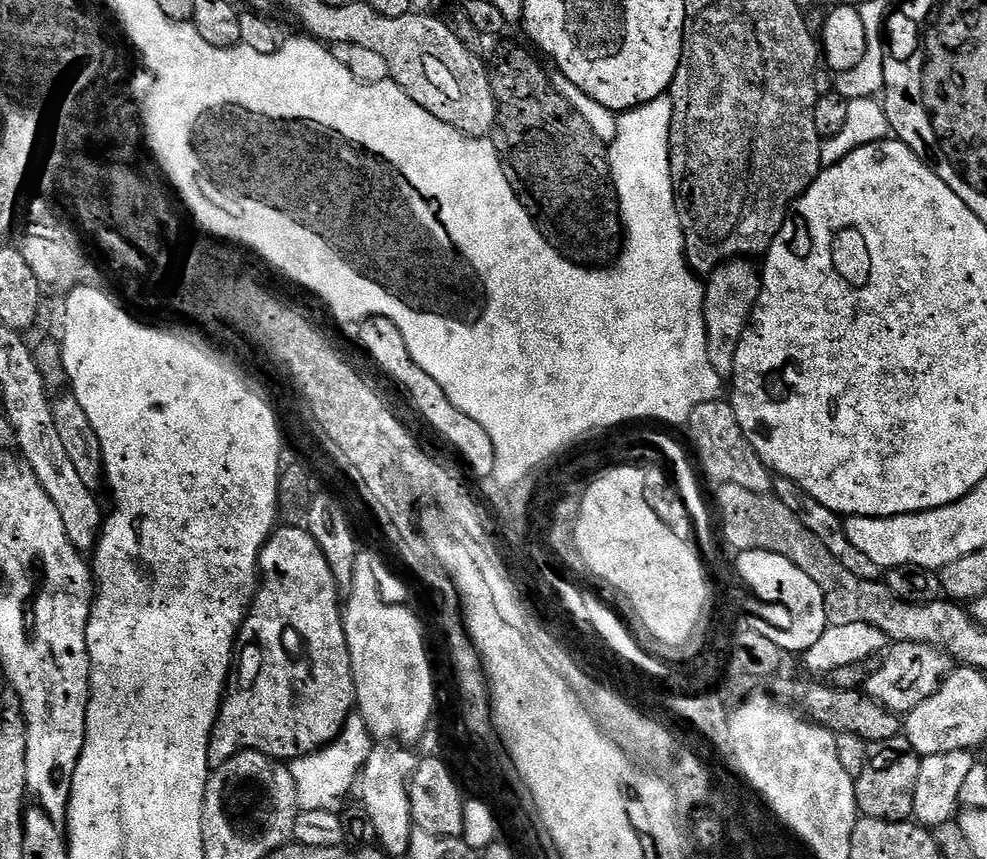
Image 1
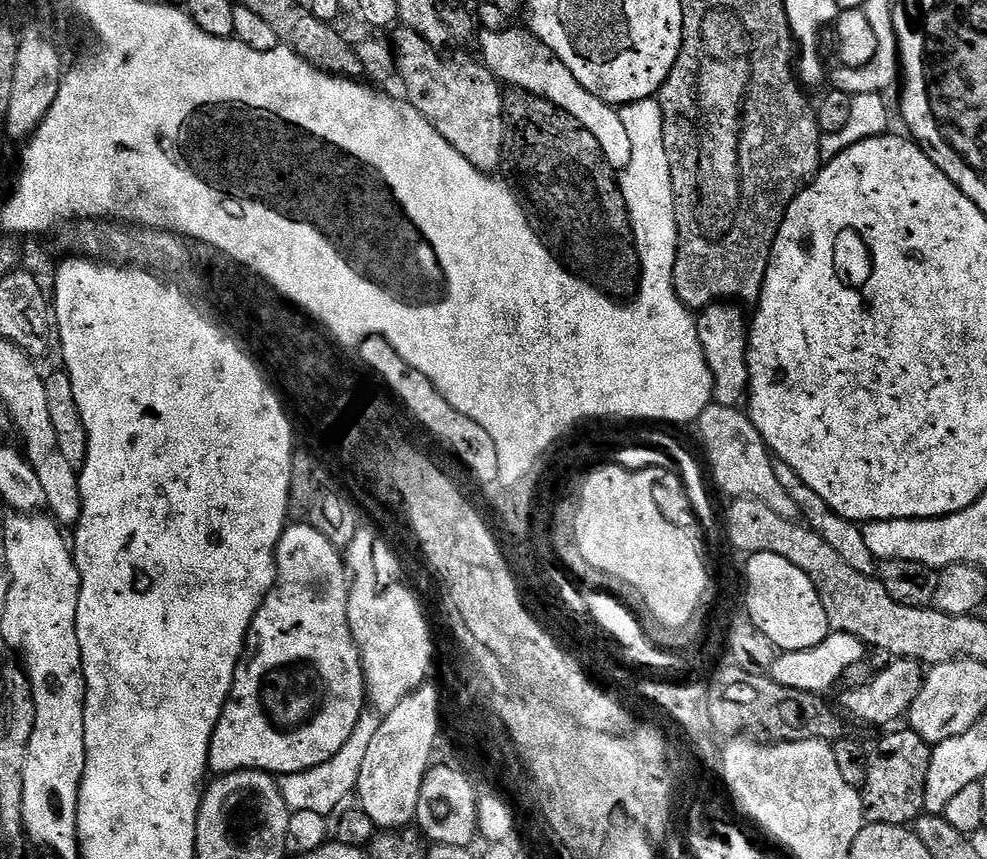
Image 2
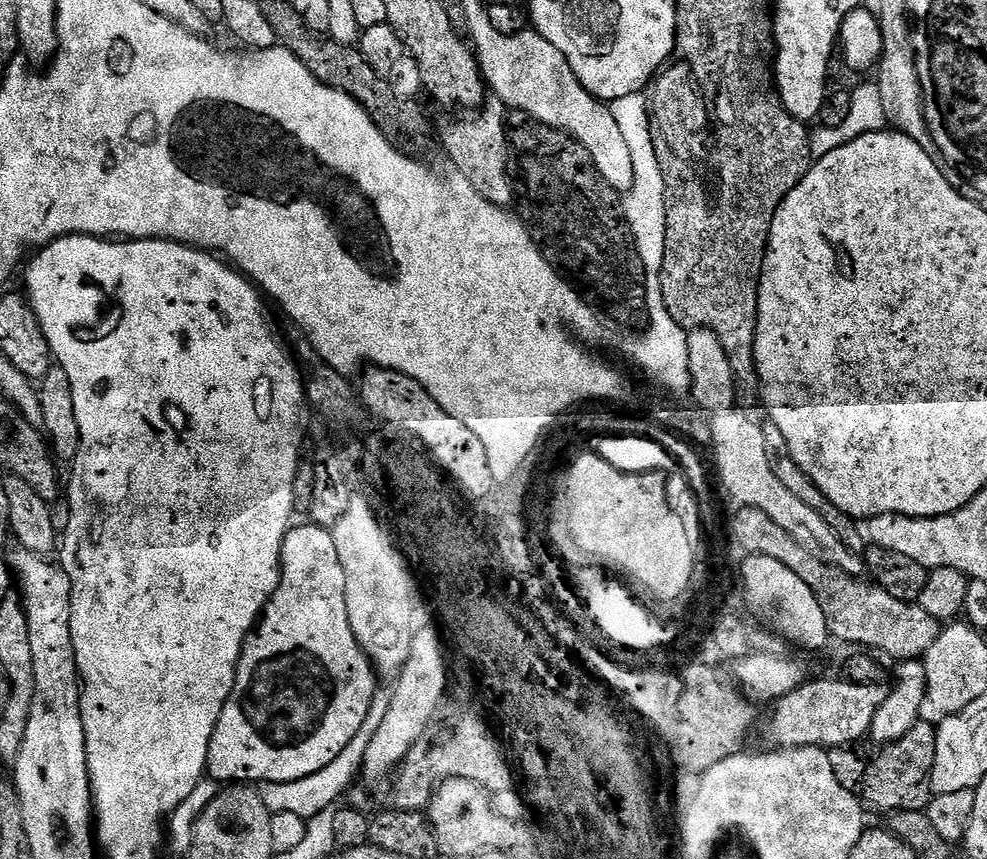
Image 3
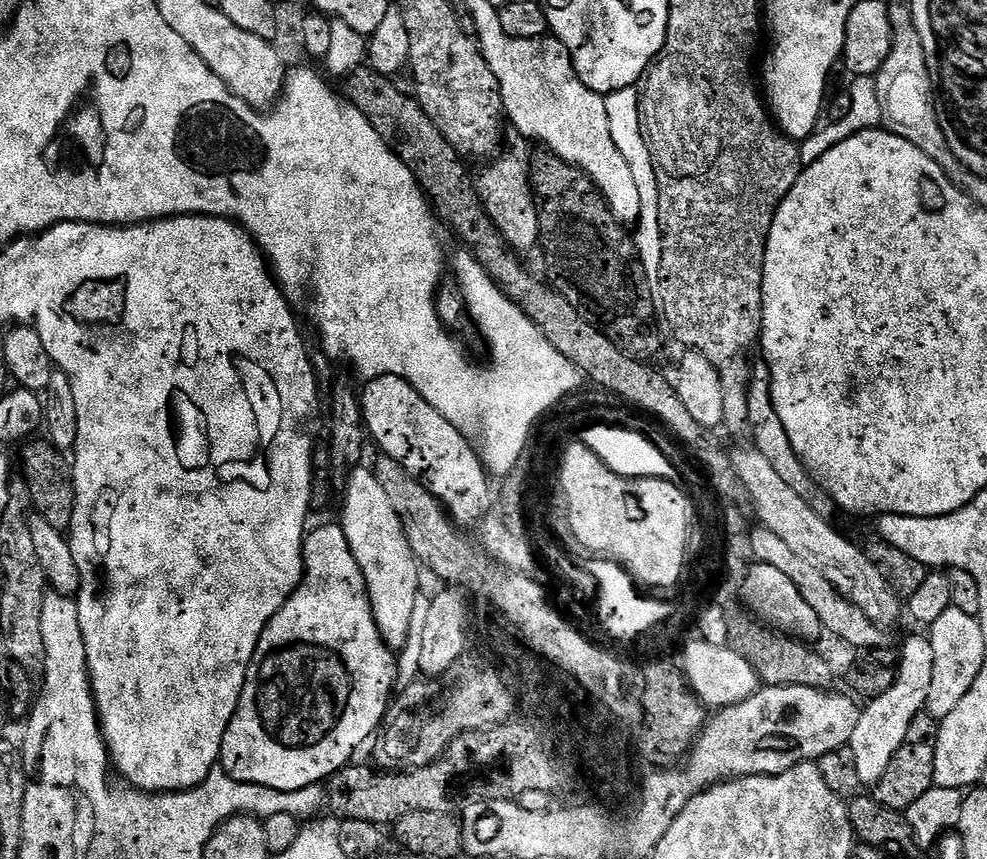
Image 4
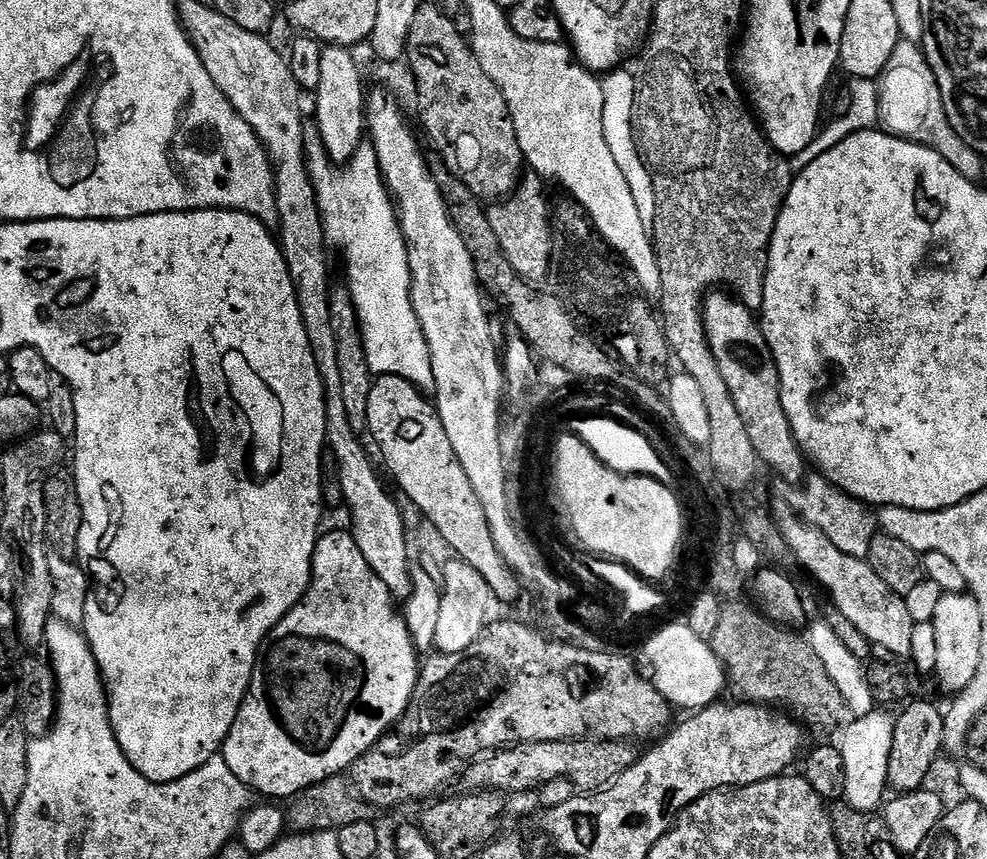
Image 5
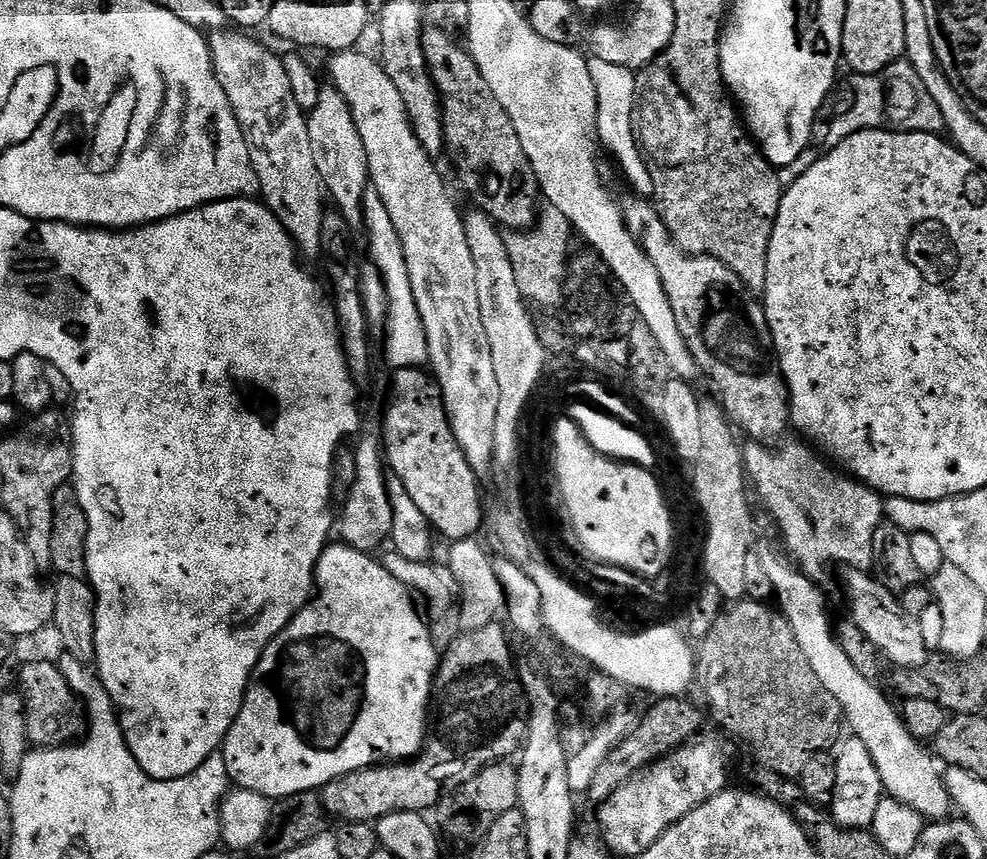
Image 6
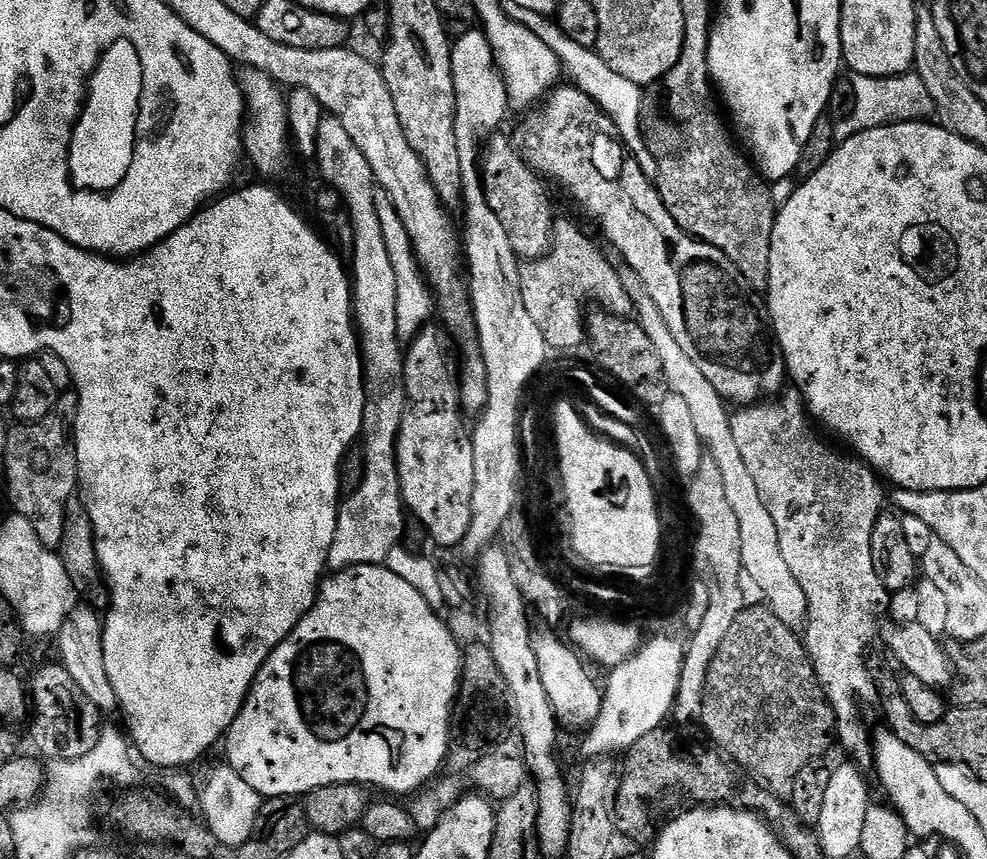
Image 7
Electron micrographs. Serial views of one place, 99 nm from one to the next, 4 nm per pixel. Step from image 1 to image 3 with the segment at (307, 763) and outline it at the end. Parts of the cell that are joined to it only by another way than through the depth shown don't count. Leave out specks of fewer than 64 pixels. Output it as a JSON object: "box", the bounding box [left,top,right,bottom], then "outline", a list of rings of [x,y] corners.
{"box":[258,690,391,821],"outline":[[[378,690],[372,699],[370,714],[366,714],[366,722],[362,722],[362,730],[358,730],[358,734],[354,734],[354,738],[350,738],[350,746],[346,746],[346,750],[342,750],[342,754],[338,754],[338,758],[334,758],[334,762],[330,762],[330,766],[318,770],[318,774],[310,774],[306,778],[298,778],[294,782],[270,782],[259,785],[258,791],[268,809],[274,814],[278,812],[298,814],[303,820],[309,821],[313,816],[322,814],[322,810],[333,807],[337,803],[335,800],[344,791],[345,795],[357,783],[364,767],[366,746],[370,746],[374,734],[382,727],[382,721],[386,719],[386,714],[390,711],[391,701],[391,691]]]}

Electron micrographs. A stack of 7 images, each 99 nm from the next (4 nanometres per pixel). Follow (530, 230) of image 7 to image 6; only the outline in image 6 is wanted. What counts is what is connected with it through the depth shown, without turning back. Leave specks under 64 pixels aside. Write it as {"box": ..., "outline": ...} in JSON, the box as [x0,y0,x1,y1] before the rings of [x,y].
{"box":[422,27,542,230],"outline":[[[425,27],[422,34],[422,48],[426,54],[428,69],[434,78],[434,86],[440,95],[440,109],[444,115],[444,146],[446,156],[452,159],[460,180],[479,211],[485,212],[491,220],[504,230],[527,230],[536,223],[538,203],[542,193],[536,181],[534,170],[526,158],[526,150],[522,150],[522,142],[518,142],[518,130],[514,130],[514,122],[510,122],[510,114],[502,110],[502,102],[494,98],[494,90],[482,78],[472,53],[459,39],[446,34],[440,28]]]}

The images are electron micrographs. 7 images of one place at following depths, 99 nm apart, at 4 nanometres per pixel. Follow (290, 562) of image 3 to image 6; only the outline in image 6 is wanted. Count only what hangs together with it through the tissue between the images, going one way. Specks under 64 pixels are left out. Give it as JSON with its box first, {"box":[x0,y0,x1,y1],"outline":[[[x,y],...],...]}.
{"box":[222,542,441,802],"outline":[[[343,542],[329,543],[316,563],[316,582],[312,599],[266,646],[258,666],[252,672],[252,681],[248,683],[248,693],[244,695],[244,704],[240,708],[238,718],[232,723],[228,737],[223,742],[222,751],[228,778],[236,788],[257,792],[275,802],[285,796],[317,791],[334,778],[345,776],[354,770],[373,767],[377,762],[403,762],[420,754],[430,728],[427,708],[428,704],[430,708],[430,701],[433,699],[432,686],[441,653],[438,648],[436,652],[432,632],[428,629],[429,621],[422,615],[419,607],[416,609],[412,599],[414,596],[409,588],[390,574],[375,555],[360,552]]]}

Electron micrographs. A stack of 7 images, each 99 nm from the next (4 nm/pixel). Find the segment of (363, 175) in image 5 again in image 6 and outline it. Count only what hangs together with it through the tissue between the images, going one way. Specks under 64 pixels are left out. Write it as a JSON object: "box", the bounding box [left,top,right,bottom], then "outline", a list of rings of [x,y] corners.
{"box":[364,190,428,369],"outline":[[[369,190],[364,196],[364,222],[366,233],[368,232],[368,248],[372,251],[371,263],[384,280],[384,285],[388,291],[388,318],[386,321],[386,333],[388,337],[384,340],[384,352],[388,355],[388,360],[392,363],[393,369],[397,368],[419,368],[428,364],[428,350],[425,345],[426,332],[422,322],[419,320],[418,308],[414,302],[414,292],[410,286],[410,276],[406,270],[406,260],[400,251],[400,239],[397,231],[394,230],[394,222],[390,222],[390,214],[386,214],[385,203],[375,190]]]}

